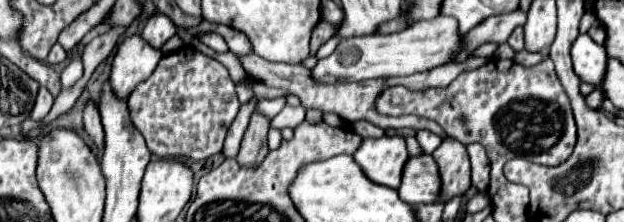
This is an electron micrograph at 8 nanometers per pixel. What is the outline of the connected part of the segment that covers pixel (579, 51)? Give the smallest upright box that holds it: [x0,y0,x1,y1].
[571,34,607,90]

